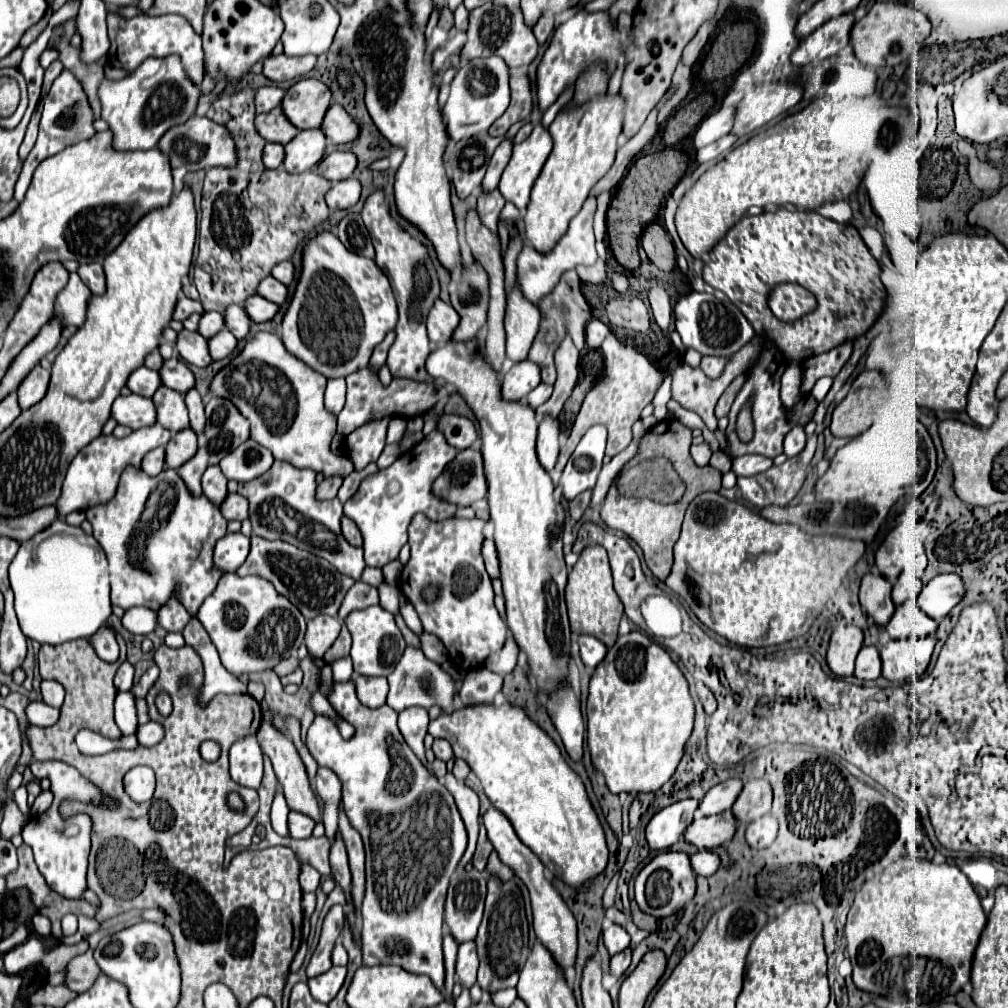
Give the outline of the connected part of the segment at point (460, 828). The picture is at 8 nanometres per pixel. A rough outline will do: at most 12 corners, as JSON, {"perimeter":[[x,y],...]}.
{"perimeter":[[336,682],[311,724],[366,848],[362,958],[444,990],[466,828],[396,712]]}

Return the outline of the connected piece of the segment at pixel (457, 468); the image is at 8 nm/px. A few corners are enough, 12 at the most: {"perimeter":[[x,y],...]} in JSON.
{"perimeter":[[460,450],[434,492],[458,506],[486,498],[478,450]]}

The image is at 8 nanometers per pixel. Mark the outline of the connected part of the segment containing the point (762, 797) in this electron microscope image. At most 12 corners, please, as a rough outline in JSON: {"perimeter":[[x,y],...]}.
{"perimeter":[[768,780],[744,784],[732,812],[752,822],[772,808]]}

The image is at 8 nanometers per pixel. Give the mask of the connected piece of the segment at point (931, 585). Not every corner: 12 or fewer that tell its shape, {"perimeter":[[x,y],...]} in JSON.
{"perimeter":[[938,574],[918,606],[940,622],[966,596],[958,574]]}

